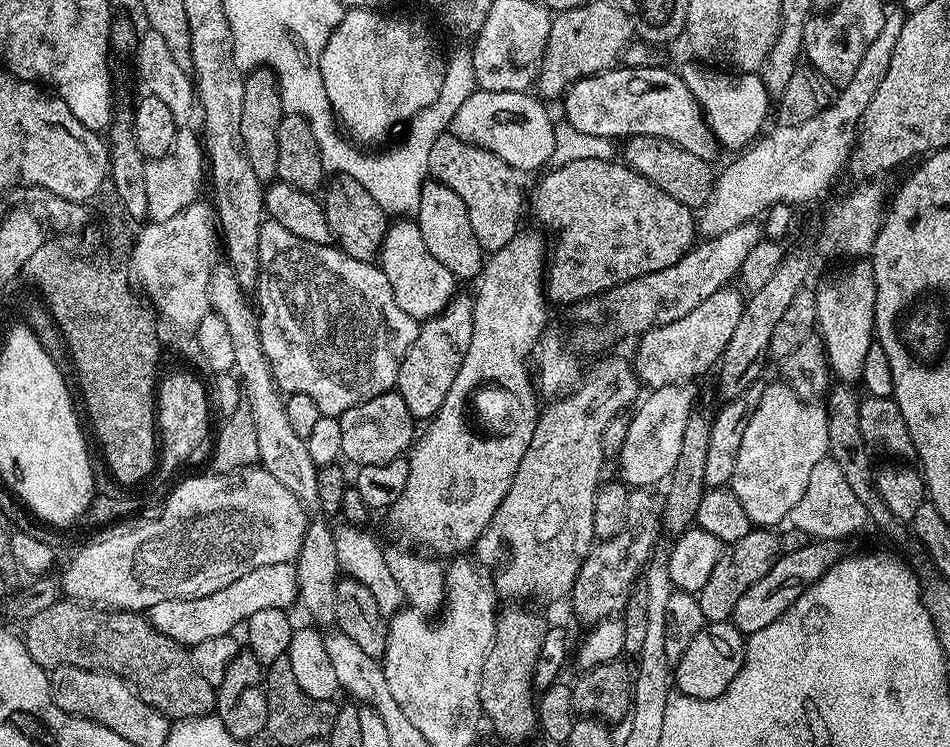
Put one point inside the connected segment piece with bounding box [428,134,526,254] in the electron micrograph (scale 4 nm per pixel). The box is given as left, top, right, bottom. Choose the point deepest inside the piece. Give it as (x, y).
(490, 189)

